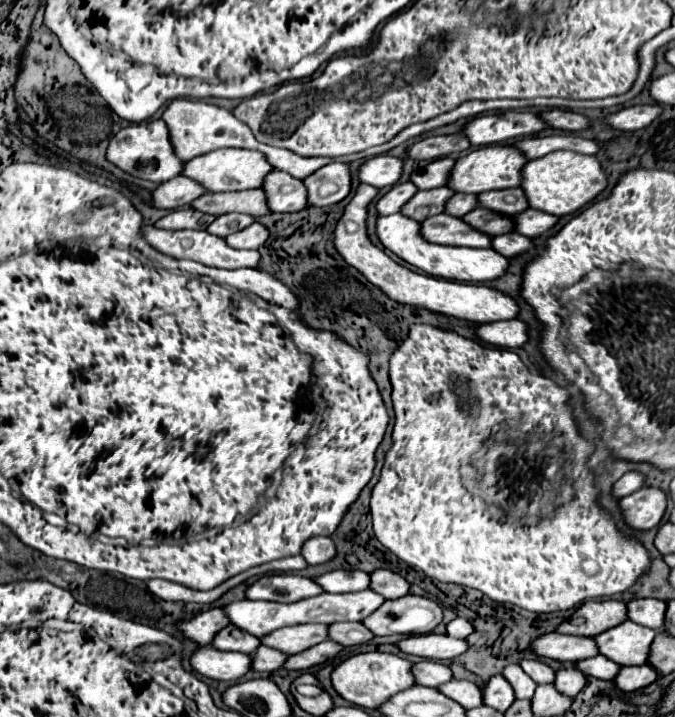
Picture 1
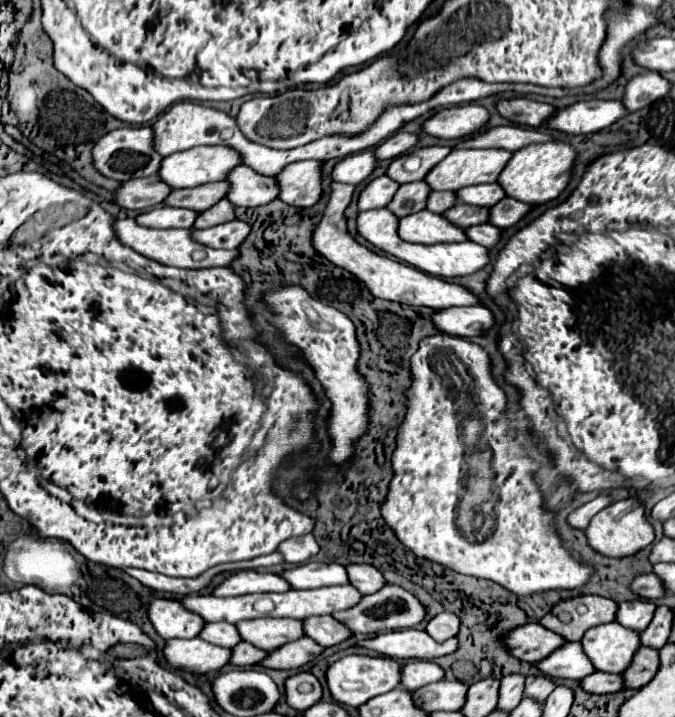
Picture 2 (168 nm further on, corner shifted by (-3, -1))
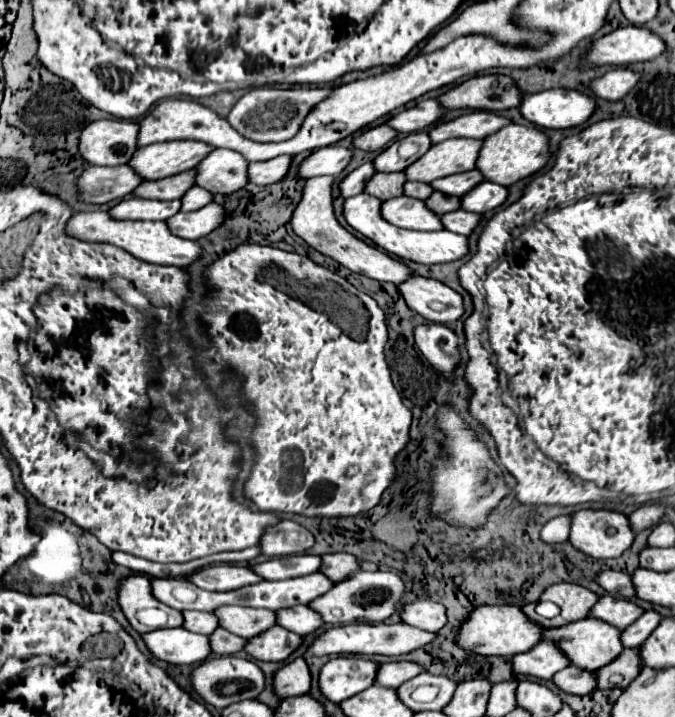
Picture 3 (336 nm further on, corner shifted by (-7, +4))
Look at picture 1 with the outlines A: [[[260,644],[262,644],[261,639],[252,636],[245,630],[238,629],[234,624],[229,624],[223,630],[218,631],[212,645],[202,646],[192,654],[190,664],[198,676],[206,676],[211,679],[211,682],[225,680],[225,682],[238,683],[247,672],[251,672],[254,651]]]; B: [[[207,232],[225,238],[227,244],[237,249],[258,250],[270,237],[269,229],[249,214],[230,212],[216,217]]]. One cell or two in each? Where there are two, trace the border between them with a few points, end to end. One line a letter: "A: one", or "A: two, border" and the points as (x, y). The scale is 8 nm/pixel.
A: two, border (211, 645), (225, 651), (240, 651), (252, 655)
B: two, border (255, 222), (234, 233), (230, 233), (225, 238)

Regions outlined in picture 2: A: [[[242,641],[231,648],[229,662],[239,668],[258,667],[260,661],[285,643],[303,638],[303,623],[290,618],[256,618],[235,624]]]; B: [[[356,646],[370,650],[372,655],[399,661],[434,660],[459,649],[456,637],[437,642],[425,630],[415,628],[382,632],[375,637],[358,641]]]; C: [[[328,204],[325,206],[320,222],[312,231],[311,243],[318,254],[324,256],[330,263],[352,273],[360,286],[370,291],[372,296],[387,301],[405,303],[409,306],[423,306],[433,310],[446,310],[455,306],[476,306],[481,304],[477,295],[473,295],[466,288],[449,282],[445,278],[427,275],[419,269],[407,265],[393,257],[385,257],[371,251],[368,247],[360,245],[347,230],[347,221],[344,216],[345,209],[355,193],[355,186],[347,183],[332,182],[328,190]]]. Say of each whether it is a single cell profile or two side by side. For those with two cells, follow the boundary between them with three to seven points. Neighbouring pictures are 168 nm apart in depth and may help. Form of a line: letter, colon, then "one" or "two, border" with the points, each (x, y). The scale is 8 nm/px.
A: two, border (242, 641), (250, 642), (257, 648), (267, 652)
B: one
C: one

